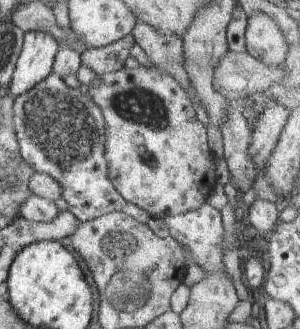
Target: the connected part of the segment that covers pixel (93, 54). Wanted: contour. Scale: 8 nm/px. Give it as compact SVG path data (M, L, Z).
M129 33L119 41L84 51L79 56L80 62L93 69L98 76L116 72L125 67L125 61L130 56L130 49L134 43L135 37Z

